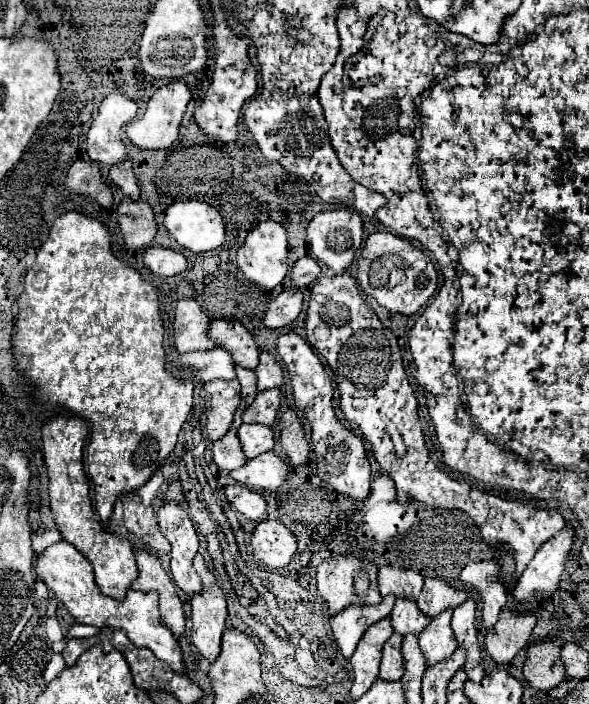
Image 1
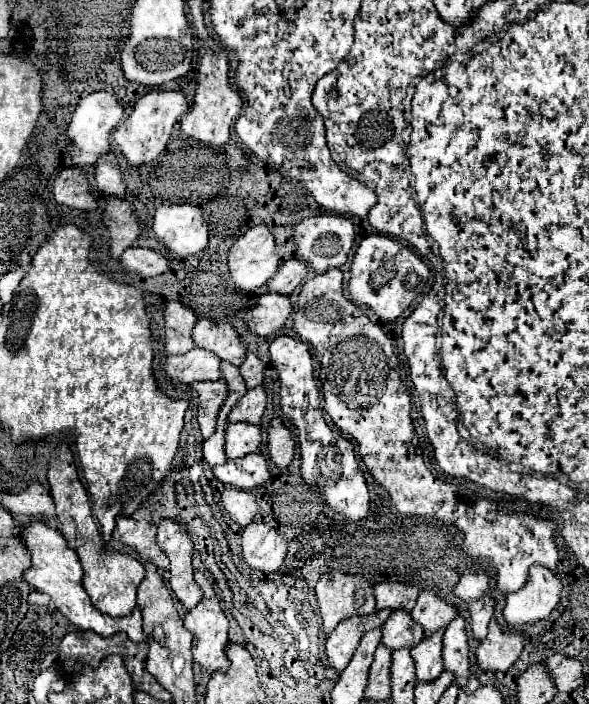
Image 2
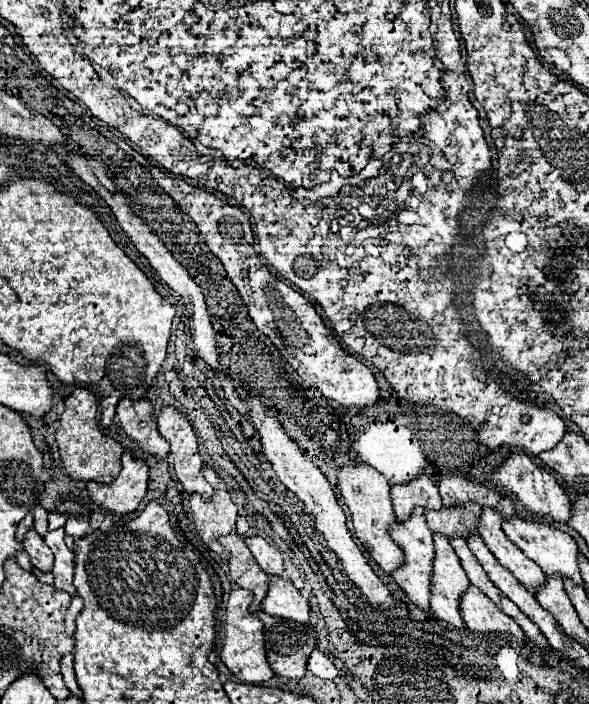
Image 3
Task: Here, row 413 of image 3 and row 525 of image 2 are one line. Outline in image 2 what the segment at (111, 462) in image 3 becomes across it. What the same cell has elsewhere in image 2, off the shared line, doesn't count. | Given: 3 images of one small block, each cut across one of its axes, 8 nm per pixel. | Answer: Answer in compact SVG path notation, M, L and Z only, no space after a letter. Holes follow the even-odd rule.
M66 444L58 446L52 456L48 480L50 480L50 488L52 488L52 500L56 504L56 514L62 522L62 534L64 534L68 546L74 548L80 558L80 564L84 570L82 586L84 586L86 594L90 596L94 608L108 616L114 616L114 618L130 616L132 610L136 608L136 590L138 590L146 570L132 556L110 552L110 550L108 552L100 550L100 532L92 518L90 500L88 500L88 494L86 494L82 482L78 480L74 458Z

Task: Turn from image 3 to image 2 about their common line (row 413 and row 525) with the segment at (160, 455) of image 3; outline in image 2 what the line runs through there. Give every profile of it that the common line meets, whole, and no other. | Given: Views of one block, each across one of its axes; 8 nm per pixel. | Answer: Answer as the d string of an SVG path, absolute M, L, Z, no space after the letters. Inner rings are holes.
M140 508L132 516L120 516L116 520L116 530L120 542L132 548L142 560L162 570L168 568L168 558L156 544L156 524L150 522L150 512Z

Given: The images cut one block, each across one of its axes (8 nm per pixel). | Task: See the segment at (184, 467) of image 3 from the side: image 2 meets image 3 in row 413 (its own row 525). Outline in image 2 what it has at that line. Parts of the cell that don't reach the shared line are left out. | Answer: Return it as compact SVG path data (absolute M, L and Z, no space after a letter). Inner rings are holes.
M164 520L158 526L158 546L170 560L170 590L186 610L192 610L202 598L202 590L194 582L192 540L182 524Z

